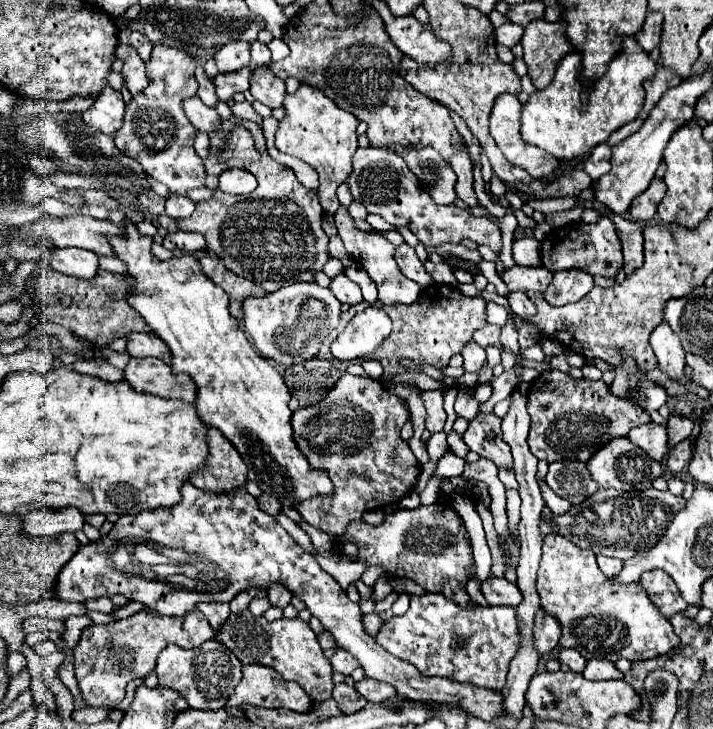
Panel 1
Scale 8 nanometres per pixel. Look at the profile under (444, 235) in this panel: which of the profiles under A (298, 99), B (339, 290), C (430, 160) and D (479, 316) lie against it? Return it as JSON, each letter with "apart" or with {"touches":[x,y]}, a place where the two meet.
{"A":{"touches":[351,164]},"B":"apart","C":{"touches":[409,168]},"D":"apart"}

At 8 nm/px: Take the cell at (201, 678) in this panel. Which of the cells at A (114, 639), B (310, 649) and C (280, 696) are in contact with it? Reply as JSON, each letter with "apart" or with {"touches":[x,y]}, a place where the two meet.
{"A":{"touches":[179,646]},"B":{"touches":[229,650]},"C":{"touches":[236,684]}}

